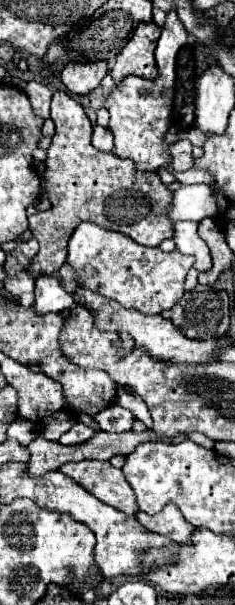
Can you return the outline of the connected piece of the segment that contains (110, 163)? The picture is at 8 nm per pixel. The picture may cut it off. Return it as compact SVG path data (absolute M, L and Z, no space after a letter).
M63 91L53 95L51 119L55 123L55 135L47 149L47 171L41 175L41 191L53 207L29 217L29 229L39 243L39 251L27 269L33 279L39 275L53 275L65 263L67 241L83 221L119 231L147 247L157 247L163 239L173 237L171 221L165 215L171 191L161 183L155 171L137 171L133 161L97 151L91 145L93 127L89 117L83 107Z

